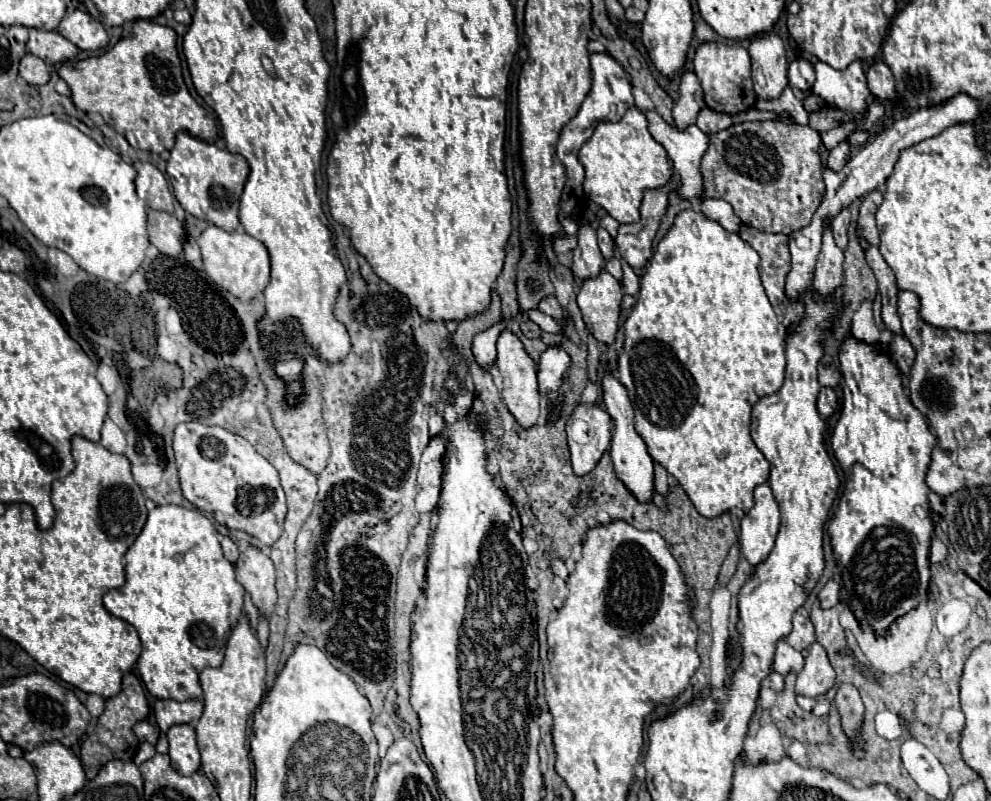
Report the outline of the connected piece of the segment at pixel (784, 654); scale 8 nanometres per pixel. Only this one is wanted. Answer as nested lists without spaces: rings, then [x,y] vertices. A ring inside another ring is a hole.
[[[786,641],[776,643],[776,653],[774,653],[774,663],[772,669],[778,671],[780,675],[788,675],[790,671],[800,671],[804,667],[804,657],[800,651],[790,647]]]

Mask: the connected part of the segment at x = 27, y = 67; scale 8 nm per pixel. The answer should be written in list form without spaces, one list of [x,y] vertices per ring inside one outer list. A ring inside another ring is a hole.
[[[32,53],[22,57],[22,61],[20,61],[20,75],[30,85],[44,85],[50,79],[50,71],[48,71],[46,63],[40,57],[32,55]]]

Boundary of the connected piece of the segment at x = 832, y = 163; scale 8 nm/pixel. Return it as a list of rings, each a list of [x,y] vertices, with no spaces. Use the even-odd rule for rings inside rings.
[[[840,141],[832,151],[830,151],[830,157],[828,157],[828,167],[832,171],[840,171],[846,161],[850,159],[850,143],[848,141]]]

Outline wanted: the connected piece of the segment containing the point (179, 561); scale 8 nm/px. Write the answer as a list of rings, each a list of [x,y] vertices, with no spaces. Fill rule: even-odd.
[[[158,505],[152,511],[148,511],[148,519],[146,519],[146,525],[144,525],[142,533],[136,537],[132,547],[126,551],[126,583],[120,589],[112,589],[112,591],[108,591],[104,595],[106,609],[114,617],[120,617],[120,619],[132,623],[136,627],[136,631],[138,631],[138,635],[140,635],[142,653],[140,653],[140,659],[138,659],[138,671],[140,671],[140,677],[142,677],[146,689],[158,699],[176,699],[176,701],[186,701],[186,699],[202,701],[202,687],[200,687],[200,681],[198,681],[198,673],[204,667],[220,667],[222,665],[224,649],[226,649],[226,641],[230,637],[232,625],[236,625],[236,621],[238,621],[238,617],[242,613],[242,601],[244,601],[244,587],[236,581],[232,563],[222,555],[218,533],[216,533],[212,521],[208,517],[204,517],[202,513],[198,513],[198,511],[178,507],[178,505]]]

